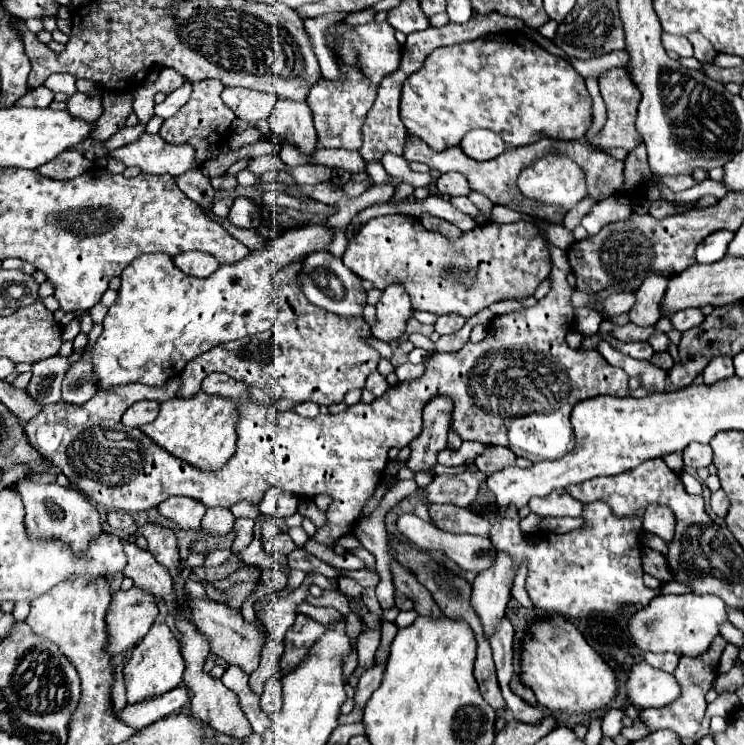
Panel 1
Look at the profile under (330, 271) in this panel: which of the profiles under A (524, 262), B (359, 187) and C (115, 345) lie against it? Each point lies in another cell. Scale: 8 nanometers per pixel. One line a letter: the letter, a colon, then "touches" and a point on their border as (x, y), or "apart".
A: touches (350, 269)
B: apart
C: touches (314, 252)

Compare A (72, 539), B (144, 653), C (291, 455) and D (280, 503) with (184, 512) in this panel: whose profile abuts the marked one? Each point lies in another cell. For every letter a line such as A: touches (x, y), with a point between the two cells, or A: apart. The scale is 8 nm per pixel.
A: apart
B: apart
C: touches (185, 496)
D: apart

